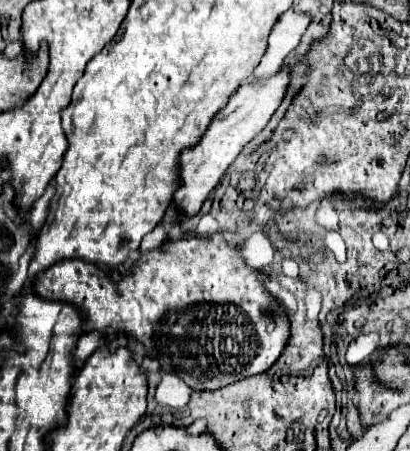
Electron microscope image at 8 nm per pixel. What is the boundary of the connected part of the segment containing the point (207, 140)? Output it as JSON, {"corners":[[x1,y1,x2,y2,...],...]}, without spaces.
{"corners":[[280,67,268,79,254,79,242,85,232,95,230,103,214,117,214,123,210,123,202,141,196,147,192,147,192,151,182,151,182,187,174,193,172,199,172,203,178,203,180,211,184,211,186,215,196,215,200,211,200,207,214,191,216,183,226,173,226,169,234,163,238,153,244,149,244,145,266,127,274,111,280,107,288,85,290,85,288,67]]}

